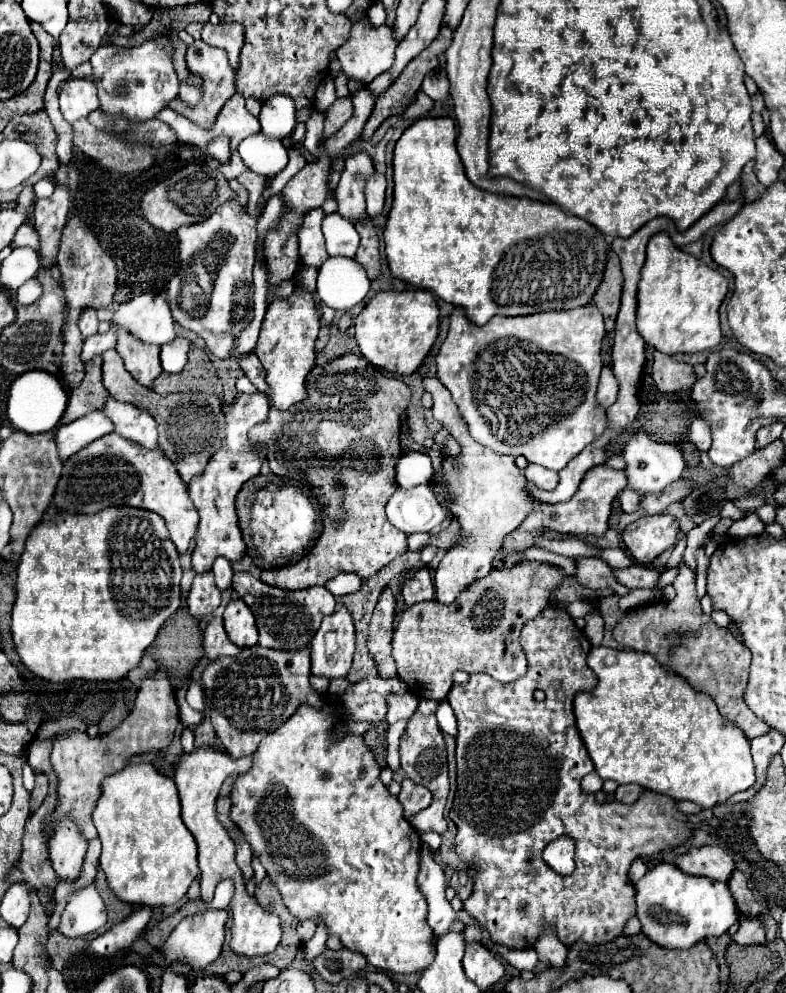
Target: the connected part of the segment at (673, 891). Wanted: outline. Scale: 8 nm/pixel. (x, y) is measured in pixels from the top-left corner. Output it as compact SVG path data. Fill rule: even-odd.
M667 862L657 864L639 882L635 882L635 900L641 930L649 936L649 940L663 948L691 948L709 936L725 934L739 920L735 900L727 884L713 884L703 876L689 876L679 872L675 864Z

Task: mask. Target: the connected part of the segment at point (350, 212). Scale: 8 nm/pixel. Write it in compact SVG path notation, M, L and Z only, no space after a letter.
M365 150L345 160L345 170L341 172L341 180L335 190L335 198L339 204L337 212L343 218L355 222L367 216L363 190L373 172L375 172L375 162Z

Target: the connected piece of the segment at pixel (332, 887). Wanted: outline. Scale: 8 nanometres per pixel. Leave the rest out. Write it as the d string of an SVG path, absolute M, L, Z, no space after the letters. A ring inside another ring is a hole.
M319 694L325 704L317 708L309 708L309 704L301 704L297 712L275 732L265 736L253 754L253 766L249 772L239 774L237 780L233 782L233 790L229 794L231 798L231 814L229 818L241 828L245 840L249 840L253 854L261 860L261 864L267 870L267 876L271 882L277 886L285 908L297 918L297 920L321 920L327 928L329 936L337 936L345 948L353 952L361 952L369 964L381 970L391 970L391 972L415 972L415 970L425 970L433 958L435 958L435 948L433 948L433 930L427 924L427 900L425 900L419 886L417 886L417 874L419 874L419 852L421 852L421 838L419 834L411 828L411 824L403 816L403 806L401 802L389 794L387 786L381 782L381 766L375 762L373 752L365 746L363 736L347 734L337 740L335 728L347 720L347 714L343 710L343 704L339 700L333 700L329 694ZM387 918L407 918L407 930L399 930L395 924L385 924L389 922Z

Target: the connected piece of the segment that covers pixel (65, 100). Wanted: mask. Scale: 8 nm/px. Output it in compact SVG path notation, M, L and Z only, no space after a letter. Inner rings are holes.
M67 80L59 90L59 106L69 124L99 108L97 88L91 80Z

